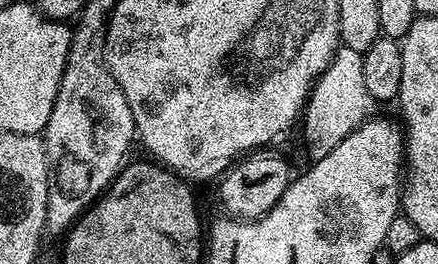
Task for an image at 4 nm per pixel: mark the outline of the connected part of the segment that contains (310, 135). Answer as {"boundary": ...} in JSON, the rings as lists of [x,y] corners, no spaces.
{"boundary":[[[340,46],[327,67],[315,81],[311,95],[307,97],[305,111],[301,116],[303,140],[307,143],[307,152],[312,161],[325,158],[333,146],[345,142],[368,119],[367,111],[373,107],[369,90],[365,90],[363,73],[363,53]]]}

